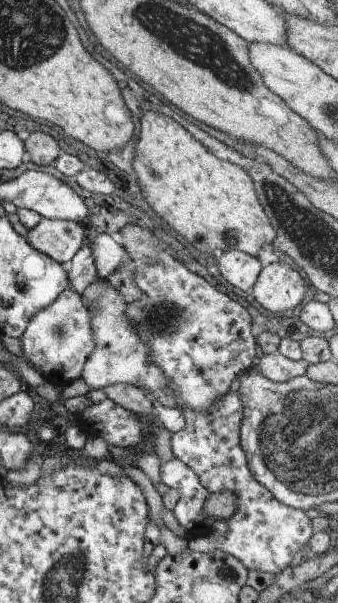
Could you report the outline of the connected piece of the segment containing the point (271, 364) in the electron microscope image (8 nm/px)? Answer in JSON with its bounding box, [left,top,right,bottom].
[256,353,309,383]

